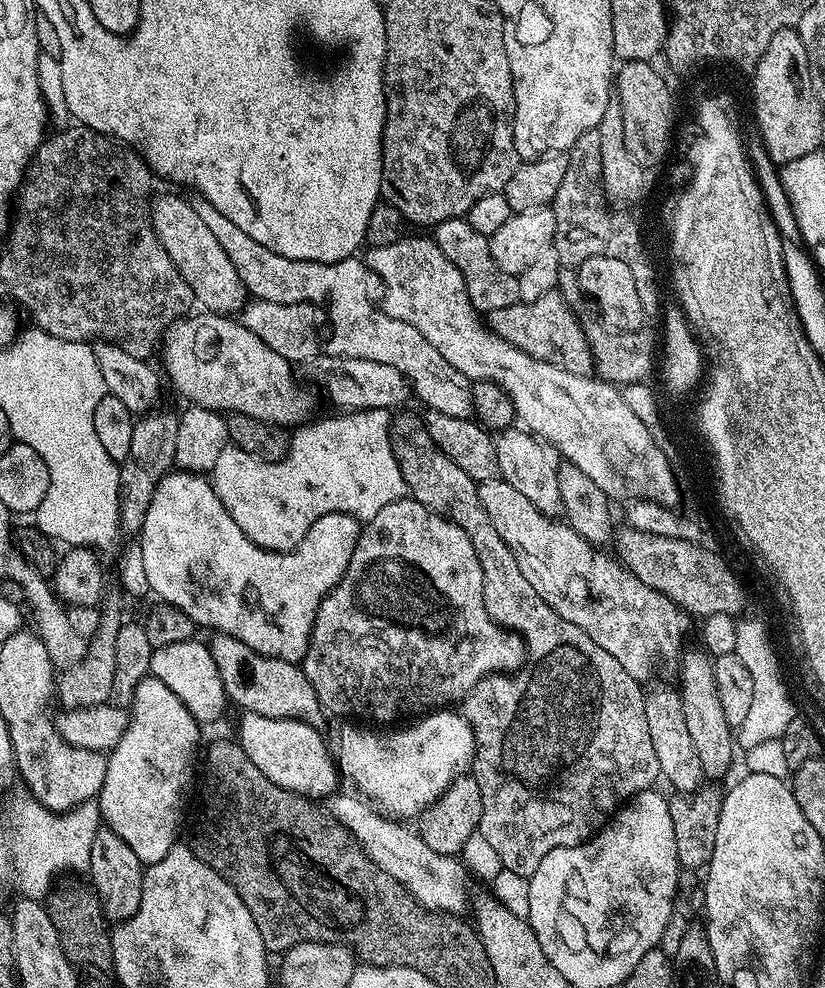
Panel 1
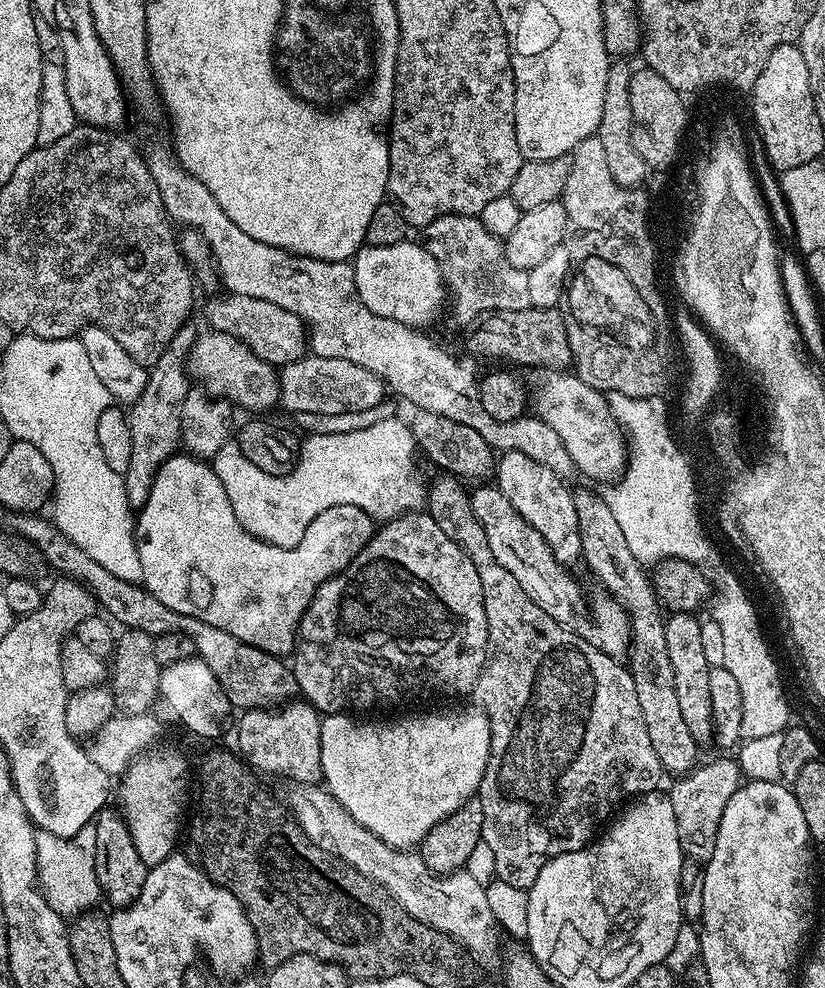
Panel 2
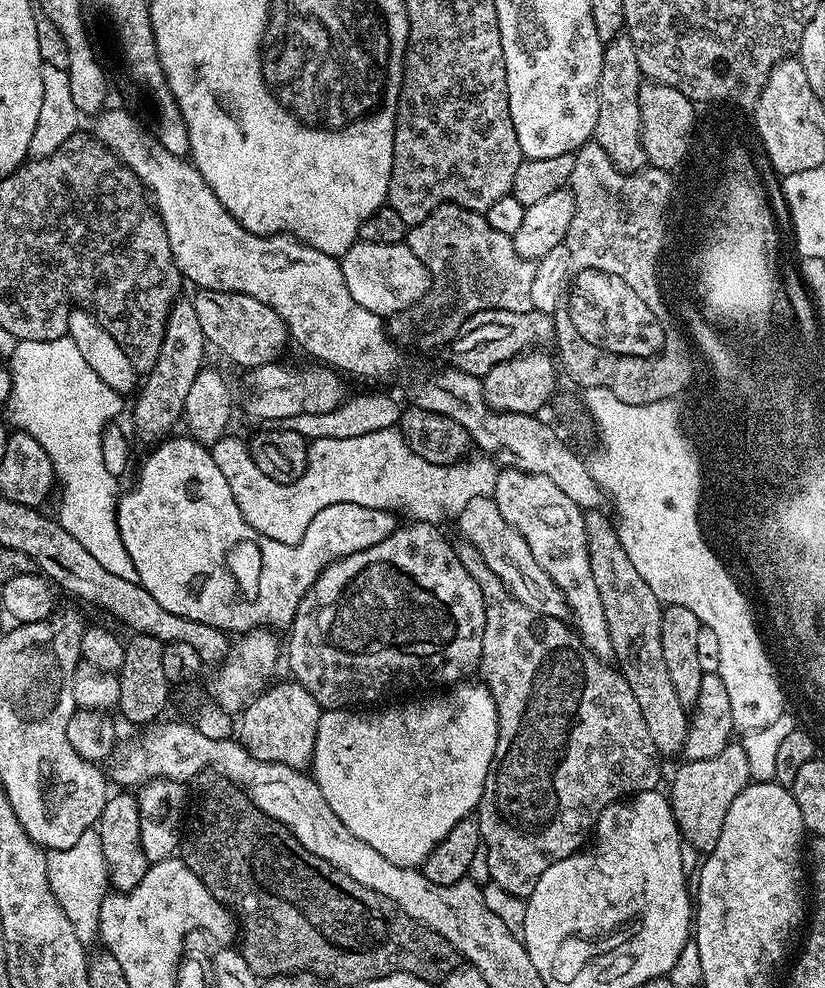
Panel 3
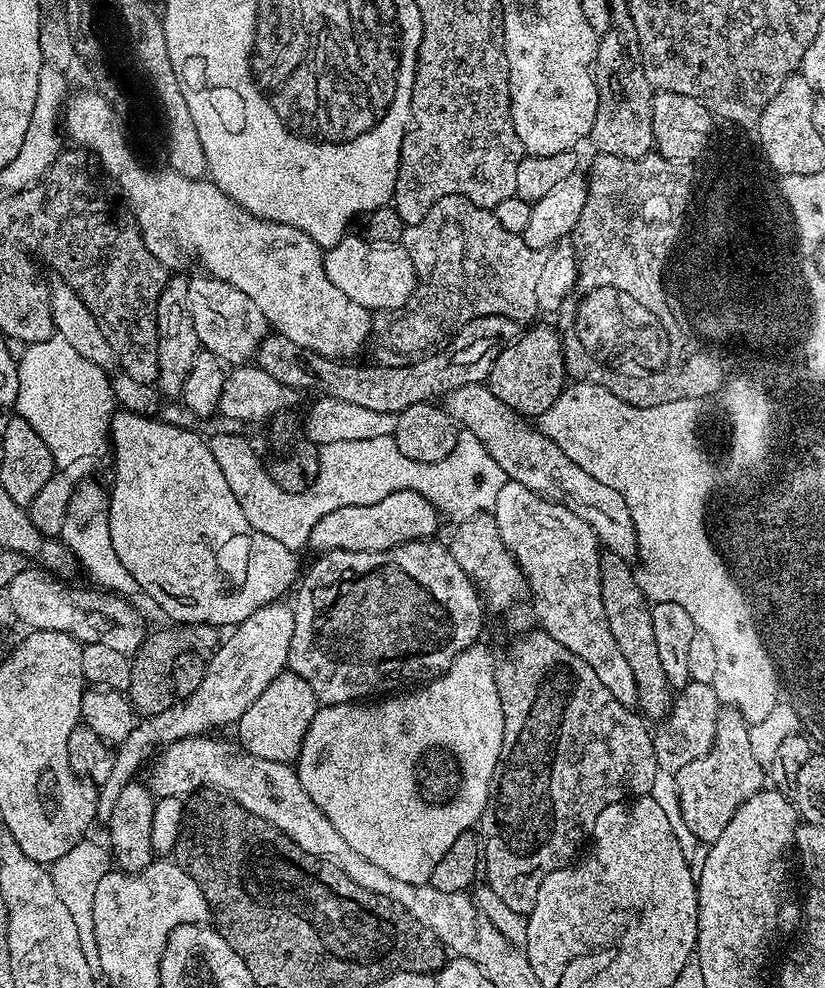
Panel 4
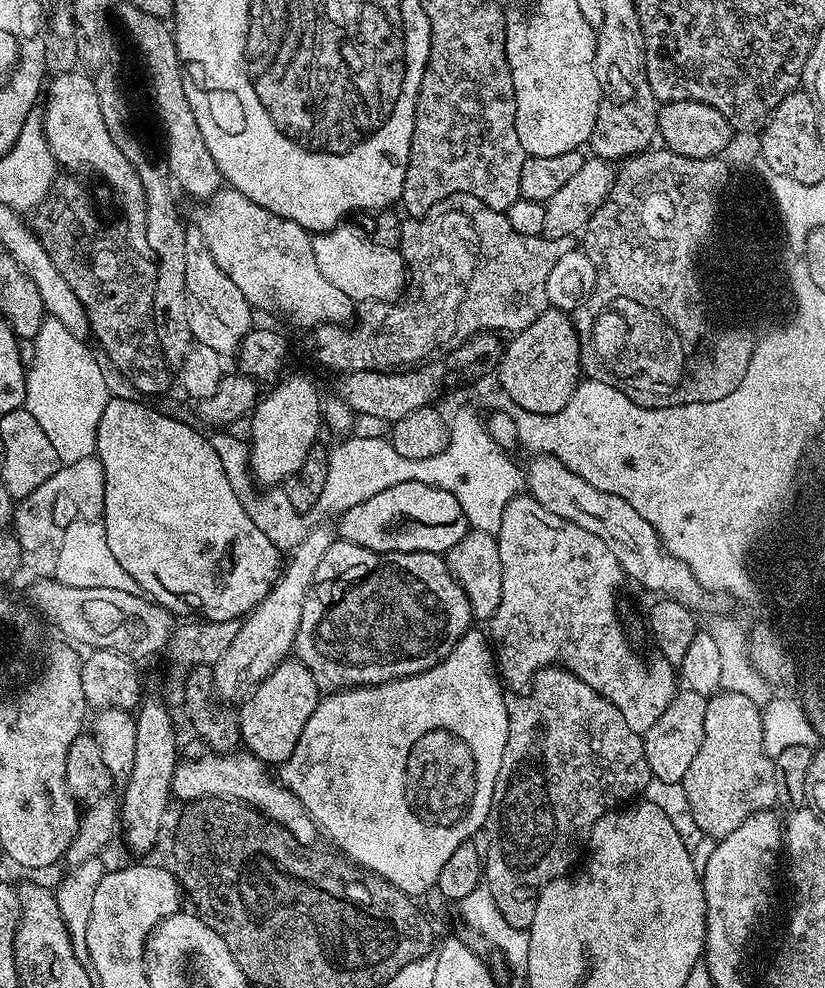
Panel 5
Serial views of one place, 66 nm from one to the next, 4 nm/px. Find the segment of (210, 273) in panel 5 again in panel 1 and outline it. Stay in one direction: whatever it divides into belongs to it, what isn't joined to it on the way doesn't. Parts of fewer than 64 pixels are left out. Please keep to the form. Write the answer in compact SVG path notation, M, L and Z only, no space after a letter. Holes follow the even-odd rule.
M253 299L245 303L238 320L246 326L246 330L250 330L250 334L258 334L258 338L262 338L262 342L266 342L274 354L282 354L282 358L296 366L300 366L303 360L315 360L326 344L326 312L318 304L279 304Z

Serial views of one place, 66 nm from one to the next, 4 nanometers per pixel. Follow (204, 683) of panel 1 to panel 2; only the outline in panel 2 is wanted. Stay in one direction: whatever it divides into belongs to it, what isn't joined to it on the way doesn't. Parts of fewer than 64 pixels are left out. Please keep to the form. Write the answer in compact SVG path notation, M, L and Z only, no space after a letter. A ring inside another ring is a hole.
M197 656L163 665L160 672L158 694L160 698L164 698L167 706L172 710L173 714L177 716L181 724L200 738L218 737L224 730L223 726L229 714L232 714L229 698L222 690L221 684L210 671L210 666L206 665L206 662Z

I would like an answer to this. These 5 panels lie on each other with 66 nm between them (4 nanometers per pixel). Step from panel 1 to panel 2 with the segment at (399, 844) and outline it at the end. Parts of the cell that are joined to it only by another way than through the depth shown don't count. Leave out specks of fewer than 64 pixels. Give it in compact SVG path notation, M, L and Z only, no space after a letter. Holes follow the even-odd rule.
M293 783L289 788L292 789L288 792L286 807L311 844L317 844L324 852L380 885L406 910L406 914L418 922L455 938L481 969L501 967L502 932L490 910L490 902L486 902L486 887L478 882L478 878L471 876L467 870L447 874L432 872L419 851L392 848L370 834L366 826L354 822L354 818L350 818L328 789L319 783Z

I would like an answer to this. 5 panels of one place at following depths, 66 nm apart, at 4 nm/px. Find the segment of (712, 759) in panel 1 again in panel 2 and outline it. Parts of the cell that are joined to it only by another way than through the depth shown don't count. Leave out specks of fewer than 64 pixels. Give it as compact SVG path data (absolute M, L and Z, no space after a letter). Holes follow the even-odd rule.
M672 612L664 621L664 629L666 630L666 654L670 654L670 666L674 666L674 691L678 693L678 706L682 709L682 719L685 720L690 734L694 734L697 745L711 745L714 740L710 706L710 670L713 665L706 662L700 620L690 612Z

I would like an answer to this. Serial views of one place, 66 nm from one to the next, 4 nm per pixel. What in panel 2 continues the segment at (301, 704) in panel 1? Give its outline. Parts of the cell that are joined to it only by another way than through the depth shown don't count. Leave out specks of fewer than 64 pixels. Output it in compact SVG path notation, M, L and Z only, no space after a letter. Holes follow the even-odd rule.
M40 514L17 515L15 535L24 536L34 546L38 546L53 573L87 586L97 605L117 625L142 630L154 638L171 632L180 633L187 643L196 648L195 655L210 666L210 671L221 684L233 709L272 710L289 703L297 695L294 674L281 657L258 650L234 638L234 634L226 634L226 630L210 626L210 622L202 622L198 618L178 614L178 610L170 610L170 606L162 606L162 602L158 602L158 598L154 598L154 594L150 594L147 588L126 582L126 578L117 578L115 574L110 574L110 570L98 566L98 562L94 562L86 550L74 546L74 542L70 542L70 538L66 538L66 534L62 534L62 530L58 530L51 519L43 520L42 517Z

